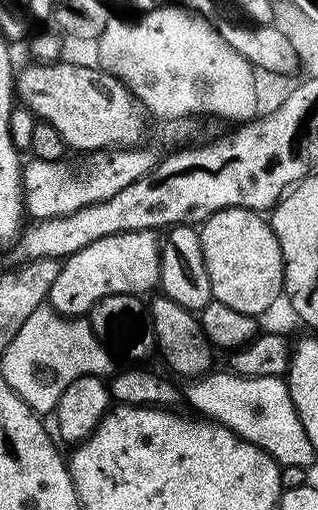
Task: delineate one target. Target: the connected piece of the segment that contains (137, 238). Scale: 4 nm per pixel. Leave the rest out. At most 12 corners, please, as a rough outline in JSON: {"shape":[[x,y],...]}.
{"shape":[[156,230],[105,235],[60,264],[47,292],[64,317],[159,285]]}

